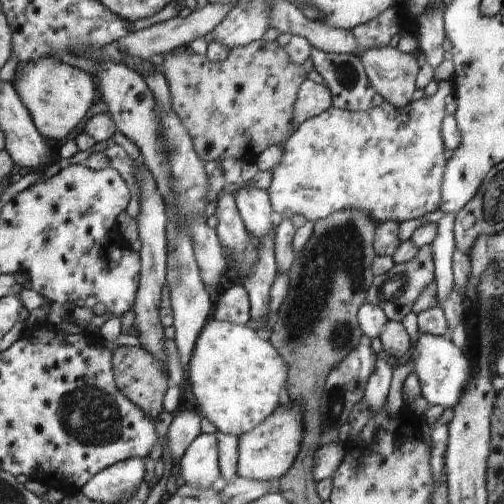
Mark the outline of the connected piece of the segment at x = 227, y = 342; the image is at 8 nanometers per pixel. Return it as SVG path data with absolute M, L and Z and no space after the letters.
M210 318L196 338L194 350L188 364L187 378L192 385L192 394L198 402L199 411L217 429L218 433L236 437L249 433L272 417L280 405L280 392L288 387L289 364L269 340L262 340L258 331L247 325L230 324Z

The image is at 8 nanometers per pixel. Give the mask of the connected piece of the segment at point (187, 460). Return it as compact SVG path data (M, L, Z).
M200 434L180 460L180 474L193 488L213 488L222 484L219 470L218 438Z

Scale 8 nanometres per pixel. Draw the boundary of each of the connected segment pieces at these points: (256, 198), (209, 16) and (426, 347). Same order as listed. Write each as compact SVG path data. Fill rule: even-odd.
M248 185L248 188L238 188L233 198L249 234L258 237L261 241L268 234L275 232L275 224L279 219L270 204L267 190Z
M218 2L213 4L208 3L204 8L200 8L200 10L196 9L187 18L176 16L146 29L131 31L121 41L117 42L118 48L121 52L126 52L126 54L130 54L134 58L140 58L143 61L147 61L150 56L157 54L165 55L182 48L189 49L189 45L193 40L200 37L208 38L219 26L219 23L224 20L226 14L230 12L230 8L234 8L234 6L236 6L236 3L222 4L222 6Z
M419 334L417 345L410 352L414 362L414 373L420 380L421 395L430 405L442 406L442 408L456 408L461 404L465 394L464 388L470 382L470 364L446 337L434 336L432 334Z

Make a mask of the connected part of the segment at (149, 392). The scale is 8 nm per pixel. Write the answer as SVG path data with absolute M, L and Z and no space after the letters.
M120 346L113 351L114 370L117 386L137 406L140 406L150 418L158 419L164 408L163 402L167 388L172 385L169 380L167 362L160 362L141 347Z

